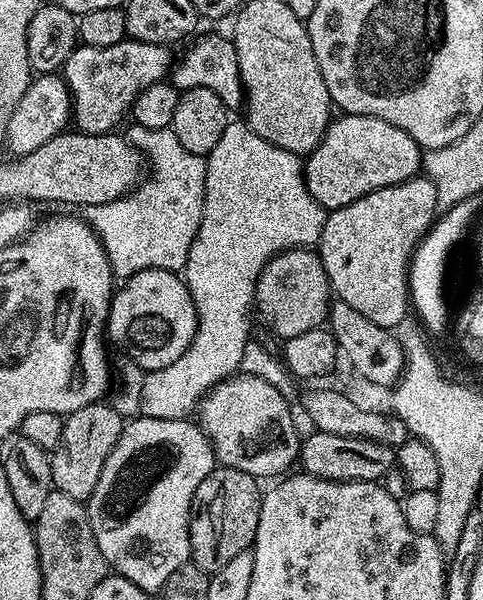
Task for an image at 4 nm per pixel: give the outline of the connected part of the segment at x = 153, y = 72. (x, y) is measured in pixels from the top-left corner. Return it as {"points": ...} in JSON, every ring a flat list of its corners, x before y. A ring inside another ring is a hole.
{"points":[[124,40,113,44,109,48,96,48,96,46,85,46,82,44,76,45,75,51,69,56,69,60,65,60,63,69,61,71,61,77,66,82,69,92,71,93,71,109,73,111,73,126,76,131,80,134,110,134,116,129,115,126,124,117,128,117,131,105,137,100,137,96,141,92,145,92,145,88,149,88,149,84,157,84,158,82,164,81,170,75,173,69,173,54,172,51,166,46,158,46,157,44,149,44,148,42,137,42,134,40]]}

